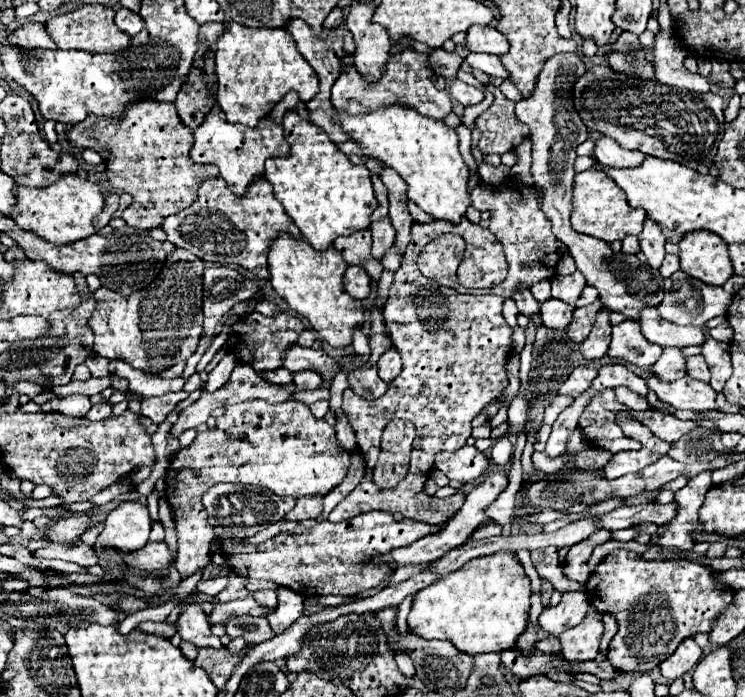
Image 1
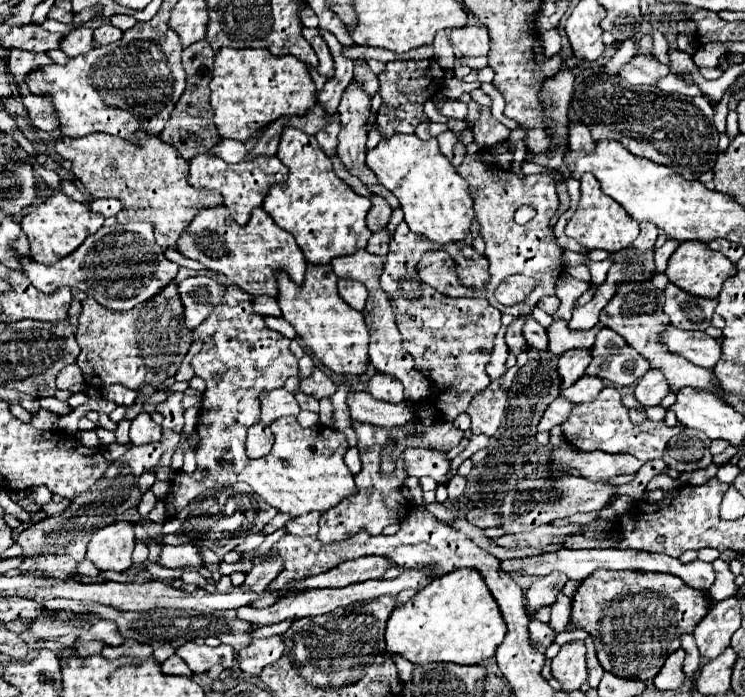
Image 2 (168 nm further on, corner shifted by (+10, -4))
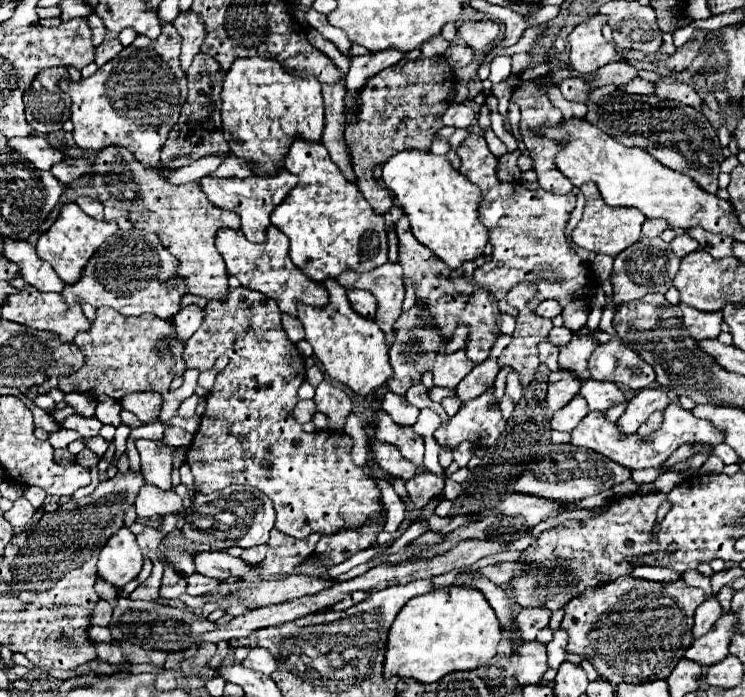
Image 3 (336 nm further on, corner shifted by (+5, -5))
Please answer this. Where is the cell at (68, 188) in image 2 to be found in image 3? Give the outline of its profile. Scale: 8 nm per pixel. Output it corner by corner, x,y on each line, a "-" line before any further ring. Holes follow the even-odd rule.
77,198
77,204
85,210
85,214
89,214
95,220
103,220
103,204
95,202
91,198

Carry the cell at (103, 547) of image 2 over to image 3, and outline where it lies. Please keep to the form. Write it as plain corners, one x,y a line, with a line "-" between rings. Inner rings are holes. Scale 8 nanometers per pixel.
123,526
115,536
109,538
109,542
99,552
97,576
115,588
123,588
127,582
139,576
141,566
141,548
131,530

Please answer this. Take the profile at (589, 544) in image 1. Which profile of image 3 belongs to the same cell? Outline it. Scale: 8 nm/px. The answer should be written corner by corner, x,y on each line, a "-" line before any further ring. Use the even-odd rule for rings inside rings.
521,610
515,616
513,626
519,630
521,642
529,642
535,638
539,630
543,630
549,624
549,618
551,618
551,612
547,610

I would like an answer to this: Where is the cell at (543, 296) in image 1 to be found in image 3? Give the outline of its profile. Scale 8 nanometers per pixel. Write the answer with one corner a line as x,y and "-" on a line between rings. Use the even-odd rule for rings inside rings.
553,328
549,334
549,342
553,342
557,348
569,344
573,338
573,332
569,332
567,328

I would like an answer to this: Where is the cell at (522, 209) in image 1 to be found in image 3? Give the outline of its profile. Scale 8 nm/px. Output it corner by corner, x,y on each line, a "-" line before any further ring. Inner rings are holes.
469,134
463,144
457,148
457,156
461,158
461,174
465,174
475,186
479,186
483,200
479,204
479,222
489,230
489,242
493,246
493,262
499,266
489,266
483,264
481,268
477,268
473,274
475,282
487,290
491,290
491,294
497,298
499,310
507,312
511,316
517,316
517,310
513,306
507,304
507,292
521,284
521,282
531,282
537,286
537,296
533,300
527,302
527,306
531,310
535,310
535,306
539,302
543,302
545,298
553,298
557,300
561,306
567,306
571,300
587,300
595,294
597,284
591,280
591,266
589,262
585,264
571,248
565,236
565,226
569,220
571,210
575,208
575,194
565,194
565,196
555,196
555,194
547,194
547,190
539,188
539,190
527,190
521,182
499,182
495,172
497,172
497,158
489,152
487,142
481,134

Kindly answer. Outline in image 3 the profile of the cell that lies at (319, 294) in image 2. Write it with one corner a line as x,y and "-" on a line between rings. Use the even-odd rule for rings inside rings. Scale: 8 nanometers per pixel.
337,280
325,282
325,288
329,292
329,306
297,306
307,342
313,346
315,356
333,380
349,386
357,396
369,396
385,386
393,376
385,334
373,320
363,320
359,314
355,314
355,310
351,310
351,304
347,302
347,292
343,290
343,286
337,284

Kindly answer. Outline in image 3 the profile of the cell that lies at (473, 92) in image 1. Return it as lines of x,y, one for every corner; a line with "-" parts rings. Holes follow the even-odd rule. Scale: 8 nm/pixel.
449,104
449,108
441,116
443,124
453,126
453,128
469,128
475,122
475,118
477,114
467,104

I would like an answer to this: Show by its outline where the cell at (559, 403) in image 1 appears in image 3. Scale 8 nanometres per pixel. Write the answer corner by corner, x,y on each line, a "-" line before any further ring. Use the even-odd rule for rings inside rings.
577,394
563,410
555,412
555,416
551,418
551,430
559,430
559,432
571,432
579,422
581,418
585,418
589,414
589,406
587,406
587,400

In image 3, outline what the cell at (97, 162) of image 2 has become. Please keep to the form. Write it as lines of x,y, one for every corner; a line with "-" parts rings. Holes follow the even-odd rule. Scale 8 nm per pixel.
107,148
95,156
93,162
93,186
99,192
103,206
113,206
129,212
129,222
145,232
159,234
161,244
177,258
177,278
185,280
189,294
207,300
225,300
229,294
227,268
221,254
215,248
215,236
221,228
241,228
241,220
231,210
219,210
199,190
199,184
173,186
163,178
161,168
149,168
123,150

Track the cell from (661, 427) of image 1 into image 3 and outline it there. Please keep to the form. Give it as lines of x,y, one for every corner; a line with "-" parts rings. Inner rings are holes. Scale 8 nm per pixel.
669,404
667,406
663,426
653,434
653,440
639,438
639,434
633,434
633,436
619,434
617,424
609,422
603,412
591,412
591,414
587,414
587,418
583,418
579,422
579,426
571,432
571,436
573,436
571,442
575,446
587,448
587,450
595,450
595,452
603,454
605,458
609,458
609,460
613,460
613,462
617,462
617,464
621,464
621,466
625,466
629,470
661,466
681,444
687,444
687,442
707,442
711,446
725,442
723,432
717,430
711,422
707,422
703,418
695,418
689,410
683,410
677,404

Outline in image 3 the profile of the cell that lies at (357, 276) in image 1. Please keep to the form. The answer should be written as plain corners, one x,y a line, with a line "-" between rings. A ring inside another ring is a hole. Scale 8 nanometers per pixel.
349,290
347,298
349,298
349,302
357,314
361,314
363,318
369,318
369,320
375,318
377,302
375,302
373,294
367,294
365,290

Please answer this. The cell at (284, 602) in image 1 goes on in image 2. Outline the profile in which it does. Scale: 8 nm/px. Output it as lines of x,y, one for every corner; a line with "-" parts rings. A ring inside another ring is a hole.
274,635
268,639
254,639
248,649
242,649
240,669
246,675
258,675
262,667
278,661
284,653
282,635

